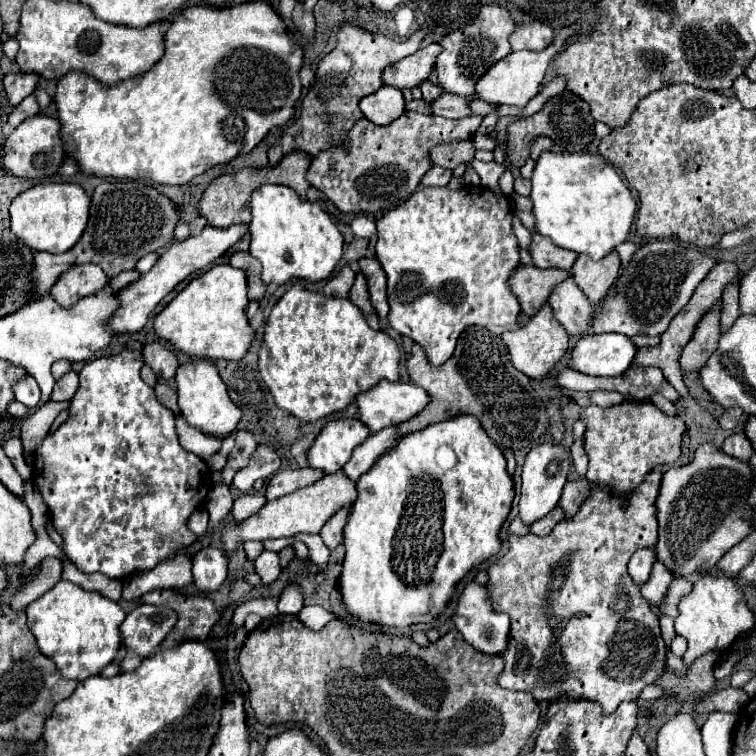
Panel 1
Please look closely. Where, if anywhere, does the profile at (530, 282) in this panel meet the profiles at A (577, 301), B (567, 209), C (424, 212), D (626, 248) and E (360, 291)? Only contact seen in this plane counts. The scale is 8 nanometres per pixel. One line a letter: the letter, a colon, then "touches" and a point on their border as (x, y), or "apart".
A: touches (556, 285)
B: apart
C: touches (510, 289)
D: apart
E: apart

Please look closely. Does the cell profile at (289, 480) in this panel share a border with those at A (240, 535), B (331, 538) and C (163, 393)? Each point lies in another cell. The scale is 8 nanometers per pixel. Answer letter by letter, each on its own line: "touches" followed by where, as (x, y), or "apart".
A: touches (297, 489)
B: apart
C: apart

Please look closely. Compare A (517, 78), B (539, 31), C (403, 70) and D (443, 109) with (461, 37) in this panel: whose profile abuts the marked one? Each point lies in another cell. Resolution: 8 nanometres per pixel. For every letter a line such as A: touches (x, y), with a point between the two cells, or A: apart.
A: touches (487, 71)
B: touches (509, 36)
C: touches (438, 53)
D: touches (456, 94)

